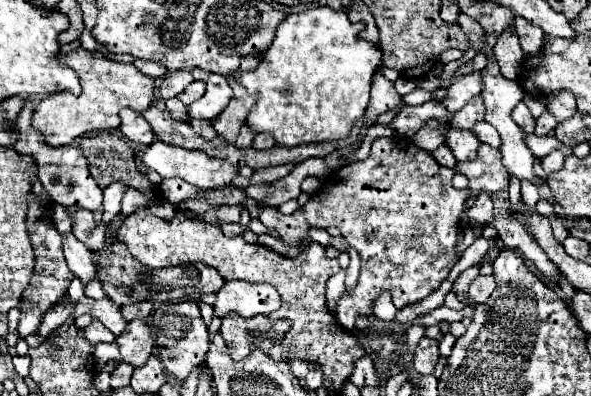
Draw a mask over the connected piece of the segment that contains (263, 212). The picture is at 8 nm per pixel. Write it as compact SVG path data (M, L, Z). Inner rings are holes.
M379 137L373 141L371 153L365 161L345 165L333 171L331 175L327 175L323 179L321 189L305 203L305 207L299 207L291 215L283 215L275 207L259 207L259 221L265 227L277 229L281 241L289 247L299 247L301 241L309 237L311 229L337 227L341 235L347 239L347 243L359 251L361 255L359 283L353 291L347 291L343 295L337 307L337 321L351 331L359 315L363 317L373 315L373 303L381 293L385 291L391 293L395 307L403 309L411 303L425 299L425 295L431 295L449 277L449 271L455 267L455 263L461 257L455 245L457 245L463 205L471 193L469 189L455 189L451 185L453 173L455 173L453 169L439 165L429 151L413 145L409 139Z

